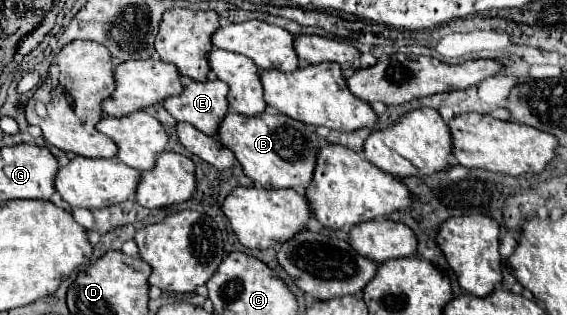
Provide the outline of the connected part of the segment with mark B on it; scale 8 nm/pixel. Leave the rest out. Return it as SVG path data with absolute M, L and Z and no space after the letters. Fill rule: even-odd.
M229 111L217 129L219 141L233 151L243 173L265 189L305 189L311 183L319 151L319 137L313 127L297 123L281 113L259 113L253 117Z

